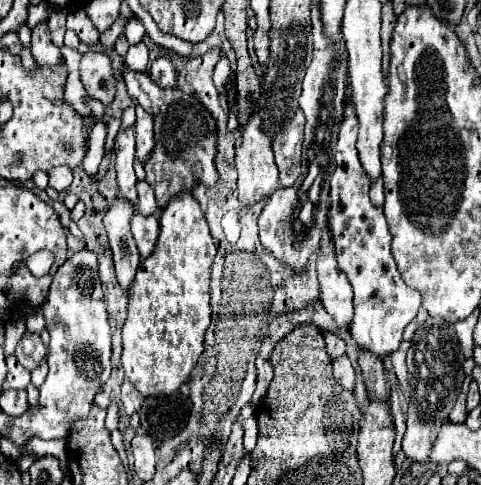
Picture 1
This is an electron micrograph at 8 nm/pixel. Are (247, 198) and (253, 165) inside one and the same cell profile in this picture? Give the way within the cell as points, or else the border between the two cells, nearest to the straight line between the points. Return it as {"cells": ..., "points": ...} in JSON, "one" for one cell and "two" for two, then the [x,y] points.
{"cells":"one","points":[[255,181]]}

